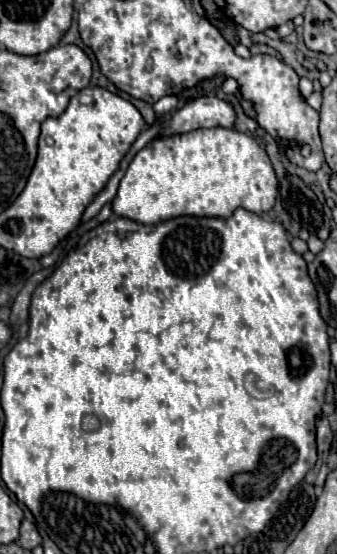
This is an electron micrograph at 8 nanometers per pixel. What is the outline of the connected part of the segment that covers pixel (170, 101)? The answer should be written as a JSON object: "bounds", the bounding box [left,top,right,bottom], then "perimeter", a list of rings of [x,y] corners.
{"bounds":[154,96,178,116],"perimeter":[[[164,96],[164,98],[160,98],[160,100],[154,104],[154,110],[156,110],[156,114],[164,116],[164,114],[172,112],[172,110],[176,108],[176,104],[178,104],[178,98],[176,98],[176,96]]]}

